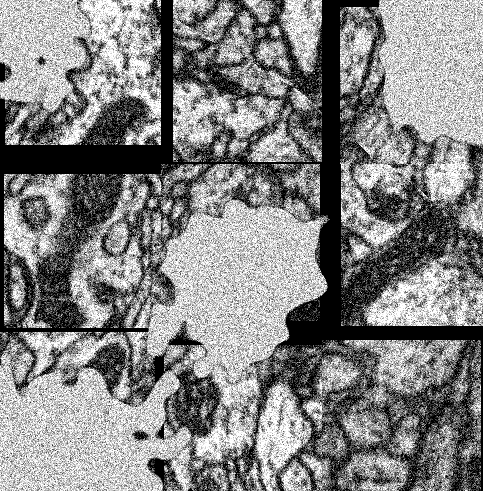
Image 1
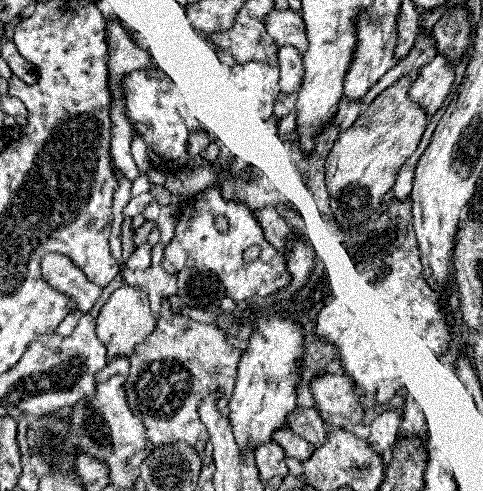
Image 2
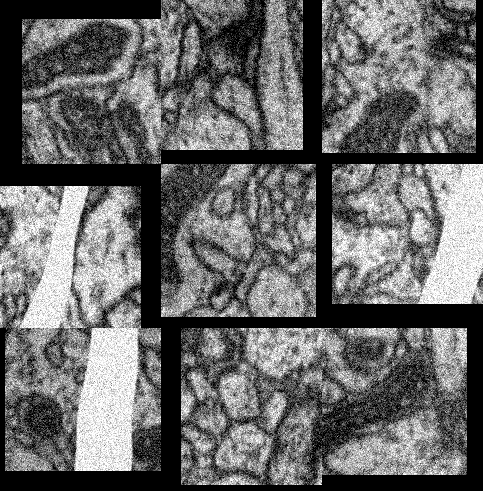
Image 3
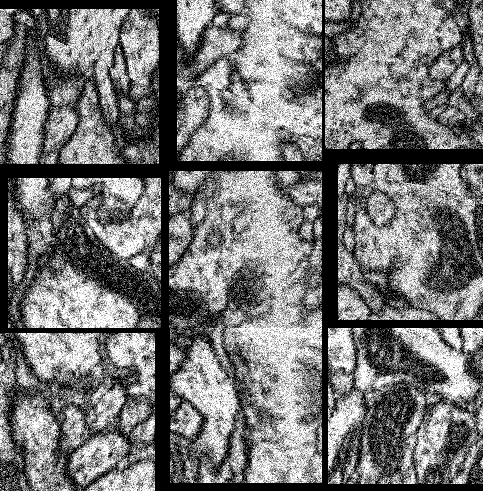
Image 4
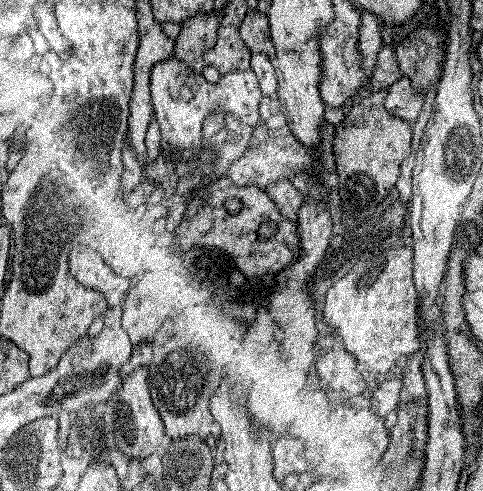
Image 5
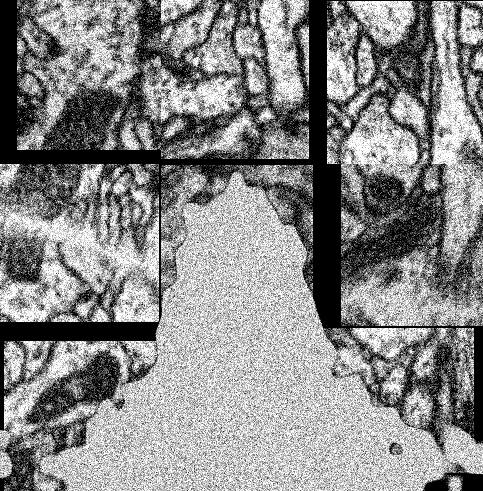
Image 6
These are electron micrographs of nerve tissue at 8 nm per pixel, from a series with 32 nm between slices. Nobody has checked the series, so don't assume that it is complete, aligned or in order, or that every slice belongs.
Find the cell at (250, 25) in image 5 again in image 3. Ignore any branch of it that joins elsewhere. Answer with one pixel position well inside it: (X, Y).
(415, 194)

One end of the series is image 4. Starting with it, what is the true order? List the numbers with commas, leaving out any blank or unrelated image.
4, 1, 3, 6, 2, 5

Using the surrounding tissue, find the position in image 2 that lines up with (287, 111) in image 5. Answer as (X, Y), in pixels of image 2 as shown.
(298, 114)

